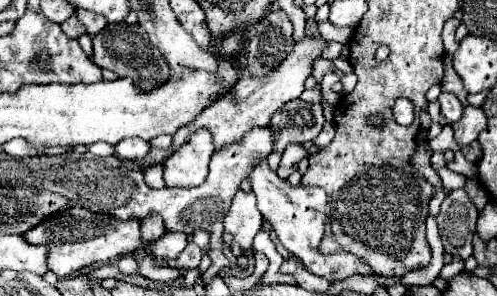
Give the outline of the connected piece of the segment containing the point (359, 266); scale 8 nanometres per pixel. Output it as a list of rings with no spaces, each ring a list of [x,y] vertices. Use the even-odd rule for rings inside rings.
[[[266,158],[258,160],[252,166],[246,180],[252,184],[252,192],[258,198],[258,210],[262,212],[264,220],[268,220],[272,224],[282,246],[290,254],[298,256],[304,262],[306,270],[310,270],[312,274],[318,274],[318,276],[326,276],[330,280],[344,280],[344,278],[354,276],[354,274],[362,274],[362,276],[372,274],[370,266],[352,254],[322,256],[318,252],[318,244],[324,236],[324,218],[326,218],[326,194],[324,194],[324,190],[308,188],[308,186],[290,186],[286,180],[280,180],[268,168]]]

